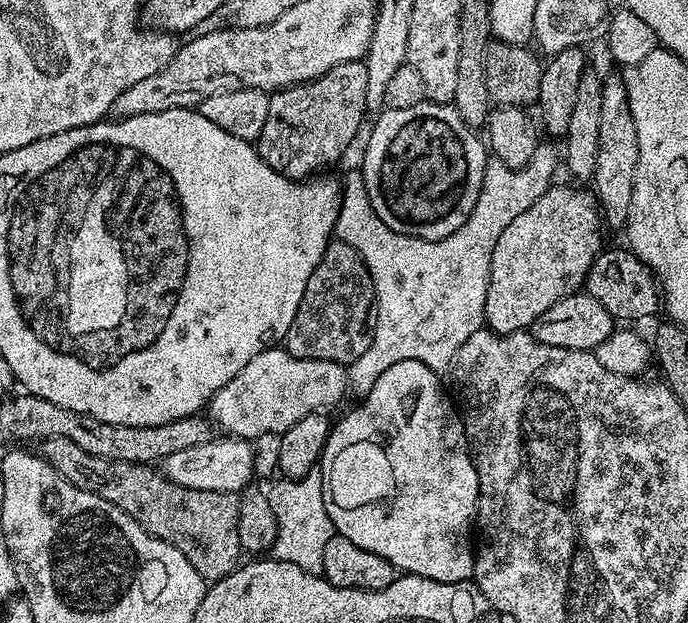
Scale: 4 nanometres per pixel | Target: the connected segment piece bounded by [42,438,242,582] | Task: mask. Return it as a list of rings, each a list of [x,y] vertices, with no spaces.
[[[47,438],[43,441],[42,455],[50,461],[54,470],[62,474],[74,486],[87,492],[96,492],[106,502],[114,502],[118,510],[130,514],[142,530],[154,538],[182,550],[206,582],[215,582],[229,576],[242,556],[238,542],[238,506],[240,496],[231,492],[214,490],[194,490],[180,486],[178,482],[167,480],[163,471],[145,464],[130,461],[114,461],[88,454],[79,446],[74,446],[70,438]]]

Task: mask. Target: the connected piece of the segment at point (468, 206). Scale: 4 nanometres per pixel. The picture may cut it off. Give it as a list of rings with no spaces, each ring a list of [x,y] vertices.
[[[421,102],[419,104],[411,104],[405,108],[385,107],[380,114],[381,116],[376,120],[376,125],[372,128],[372,133],[368,136],[368,145],[364,148],[364,168],[362,167],[362,175],[368,191],[368,200],[374,206],[376,216],[382,218],[382,222],[386,222],[386,226],[390,226],[390,230],[400,232],[403,236],[421,236],[423,240],[441,240],[450,234],[454,234],[454,230],[462,227],[470,218],[470,214],[478,202],[478,194],[482,190],[482,182],[484,181],[484,171],[488,163],[490,163],[485,141],[481,137],[480,141],[472,133],[475,131],[462,119],[459,110],[448,102]]]

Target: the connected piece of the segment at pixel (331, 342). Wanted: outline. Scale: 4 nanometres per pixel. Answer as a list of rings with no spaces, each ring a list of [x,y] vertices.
[[[343,242],[329,243],[318,266],[314,266],[314,274],[310,274],[306,282],[306,290],[302,294],[298,314],[294,314],[294,322],[290,322],[290,330],[286,337],[286,351],[298,358],[329,360],[348,366],[351,365],[351,360],[359,361],[366,354],[366,350],[372,344],[372,331],[375,328],[376,291],[366,262],[355,246]]]

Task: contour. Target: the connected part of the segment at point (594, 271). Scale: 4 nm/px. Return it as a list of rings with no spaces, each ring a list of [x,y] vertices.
[[[631,250],[620,252],[608,252],[597,256],[596,261],[591,264],[584,286],[587,295],[595,298],[613,318],[624,322],[636,322],[661,311],[662,289],[651,268],[643,264],[636,253]]]

